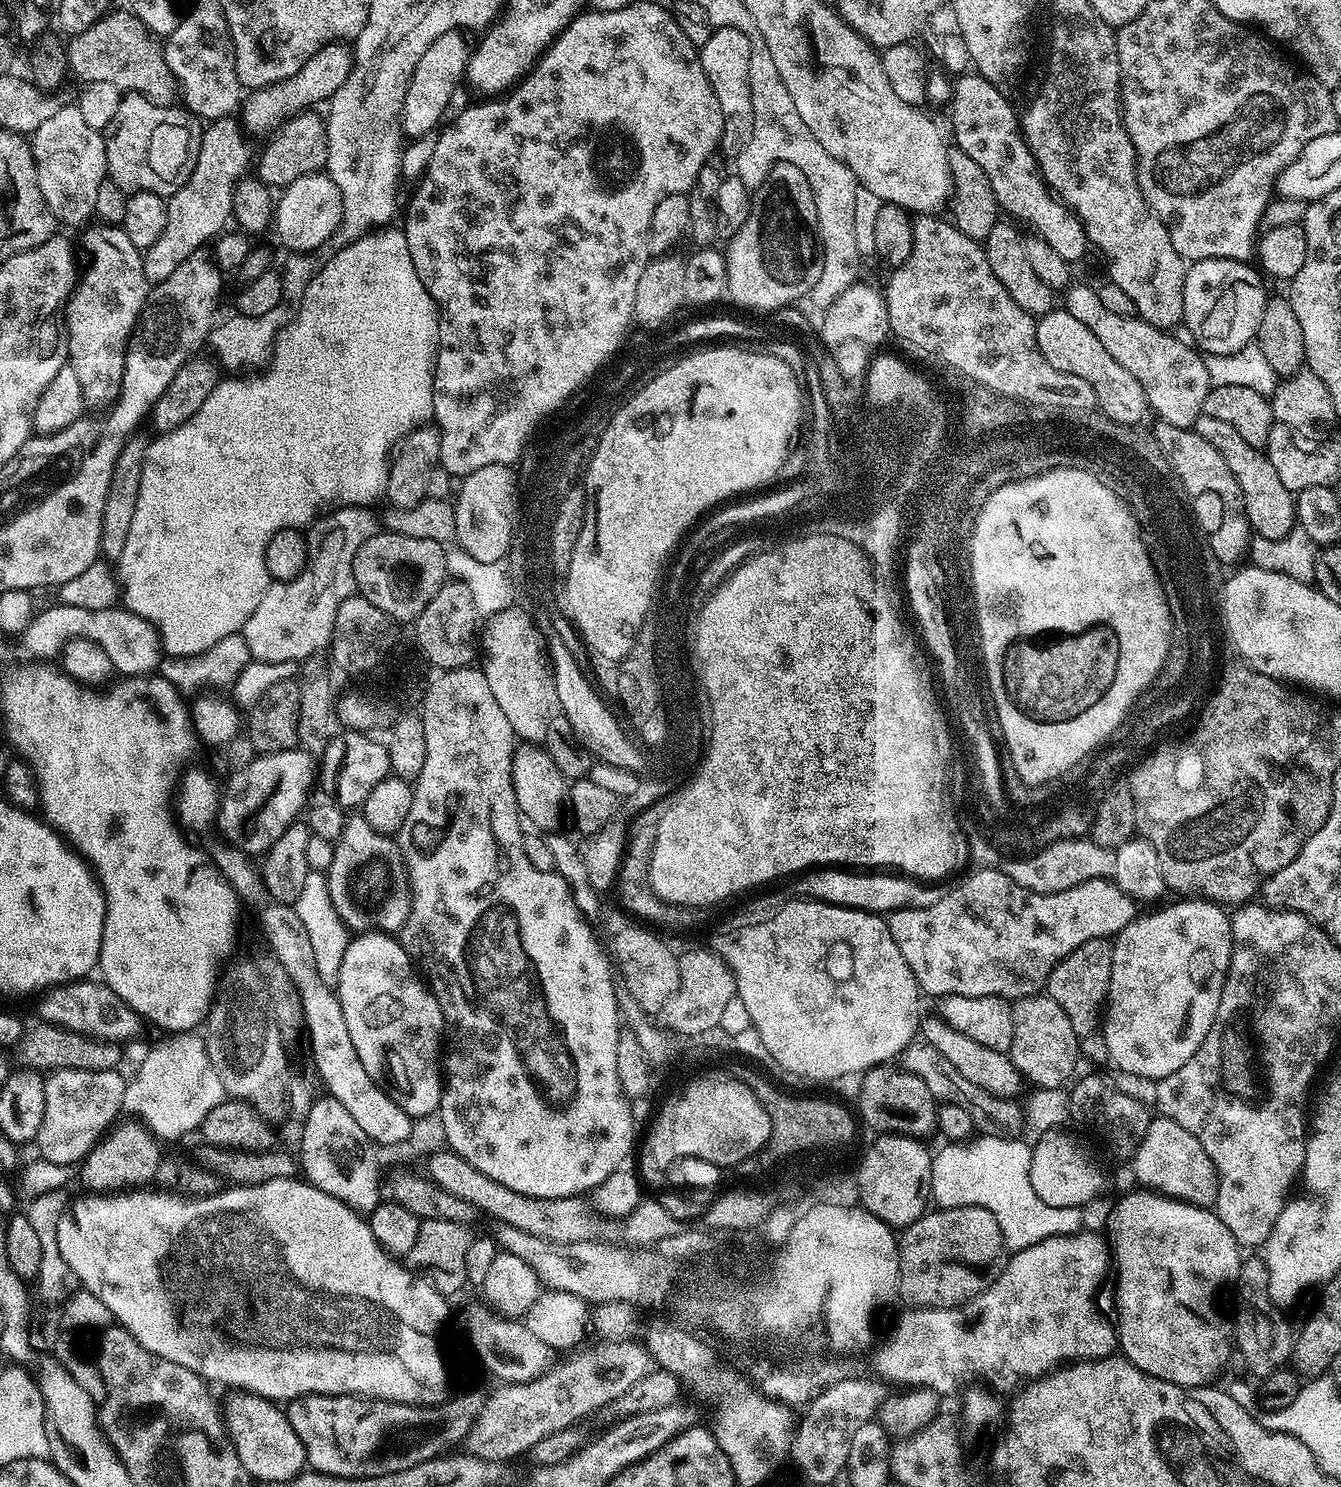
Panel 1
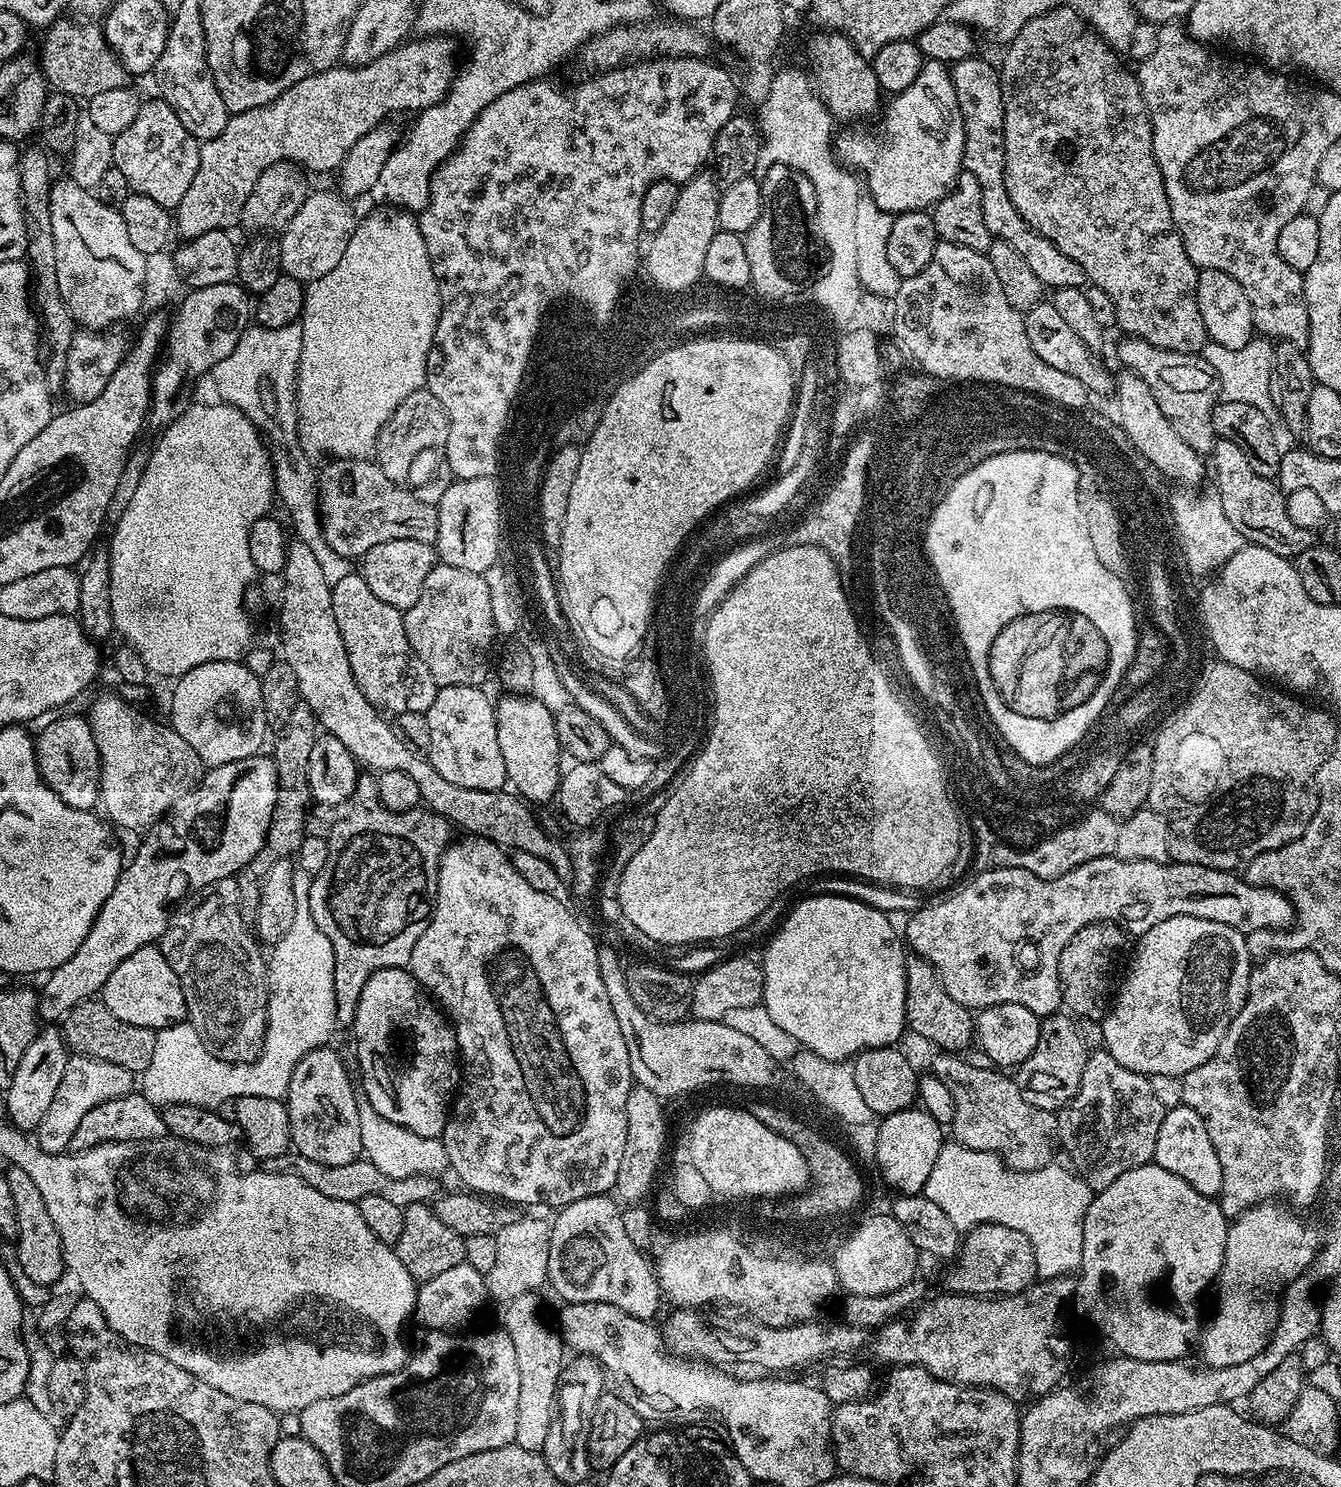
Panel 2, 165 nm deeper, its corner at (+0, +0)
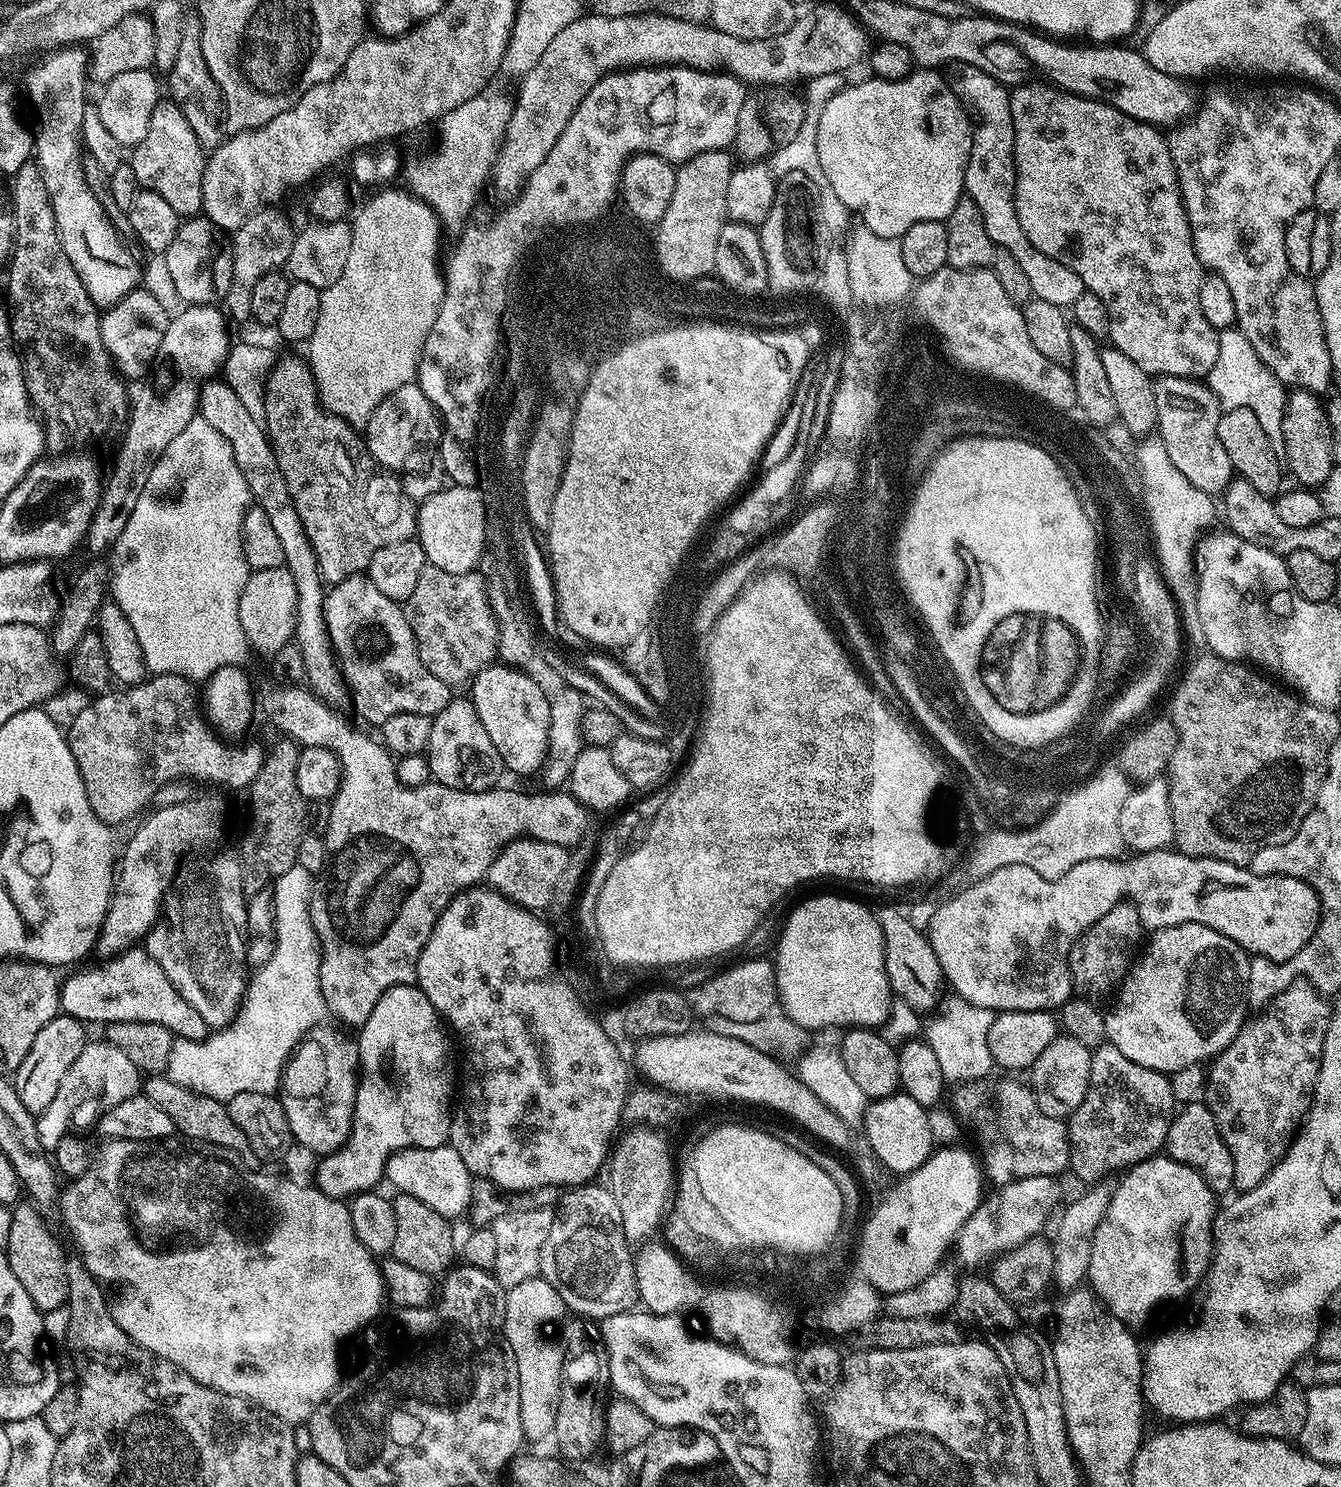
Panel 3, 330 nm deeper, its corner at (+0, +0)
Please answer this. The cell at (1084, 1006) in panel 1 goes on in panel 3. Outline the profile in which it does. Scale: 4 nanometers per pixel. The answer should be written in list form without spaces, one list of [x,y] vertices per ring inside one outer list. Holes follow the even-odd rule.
[[[1135,910],[1120,911],[1102,914],[1098,922],[1091,924],[1076,939],[1070,950],[1068,969],[1072,975],[1072,987],[1081,997],[1097,998],[1096,996],[1104,996],[1107,992],[1115,993],[1137,959],[1138,949],[1141,947],[1140,935],[1145,935],[1146,929]]]

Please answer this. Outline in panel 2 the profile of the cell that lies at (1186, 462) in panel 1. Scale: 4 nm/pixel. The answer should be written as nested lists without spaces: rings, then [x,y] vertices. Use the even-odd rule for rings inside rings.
[[[1124,370],[1114,384],[1114,397],[1118,423],[1127,434],[1130,442],[1151,462],[1165,480],[1174,482],[1191,482],[1200,478],[1201,469],[1206,460],[1196,452],[1170,426],[1168,419],[1158,410],[1158,402],[1154,402],[1154,394],[1150,394],[1150,386],[1138,378],[1138,374]]]

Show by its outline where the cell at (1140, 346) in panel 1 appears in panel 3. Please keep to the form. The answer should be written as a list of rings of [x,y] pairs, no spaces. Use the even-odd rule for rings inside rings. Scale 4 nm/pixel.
[[[1179,376],[1161,379],[1155,385],[1156,428],[1170,462],[1198,490],[1209,494],[1223,494],[1234,479],[1232,463],[1218,442],[1218,422],[1222,415],[1216,395],[1200,382],[1189,382]]]

